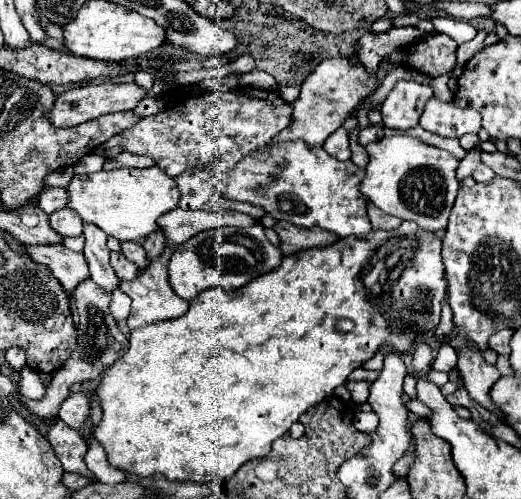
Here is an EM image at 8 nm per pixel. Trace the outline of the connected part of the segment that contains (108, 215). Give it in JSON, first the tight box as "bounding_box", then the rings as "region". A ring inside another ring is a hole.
{"bounding_box":[67,166,179,240],"region":[[[157,166],[147,170],[121,168],[121,170],[99,170],[89,176],[75,176],[67,184],[69,202],[67,208],[77,212],[85,224],[95,224],[107,236],[123,240],[139,240],[149,232],[159,230],[157,218],[173,208],[179,202],[179,190],[173,178],[161,172]]]}

